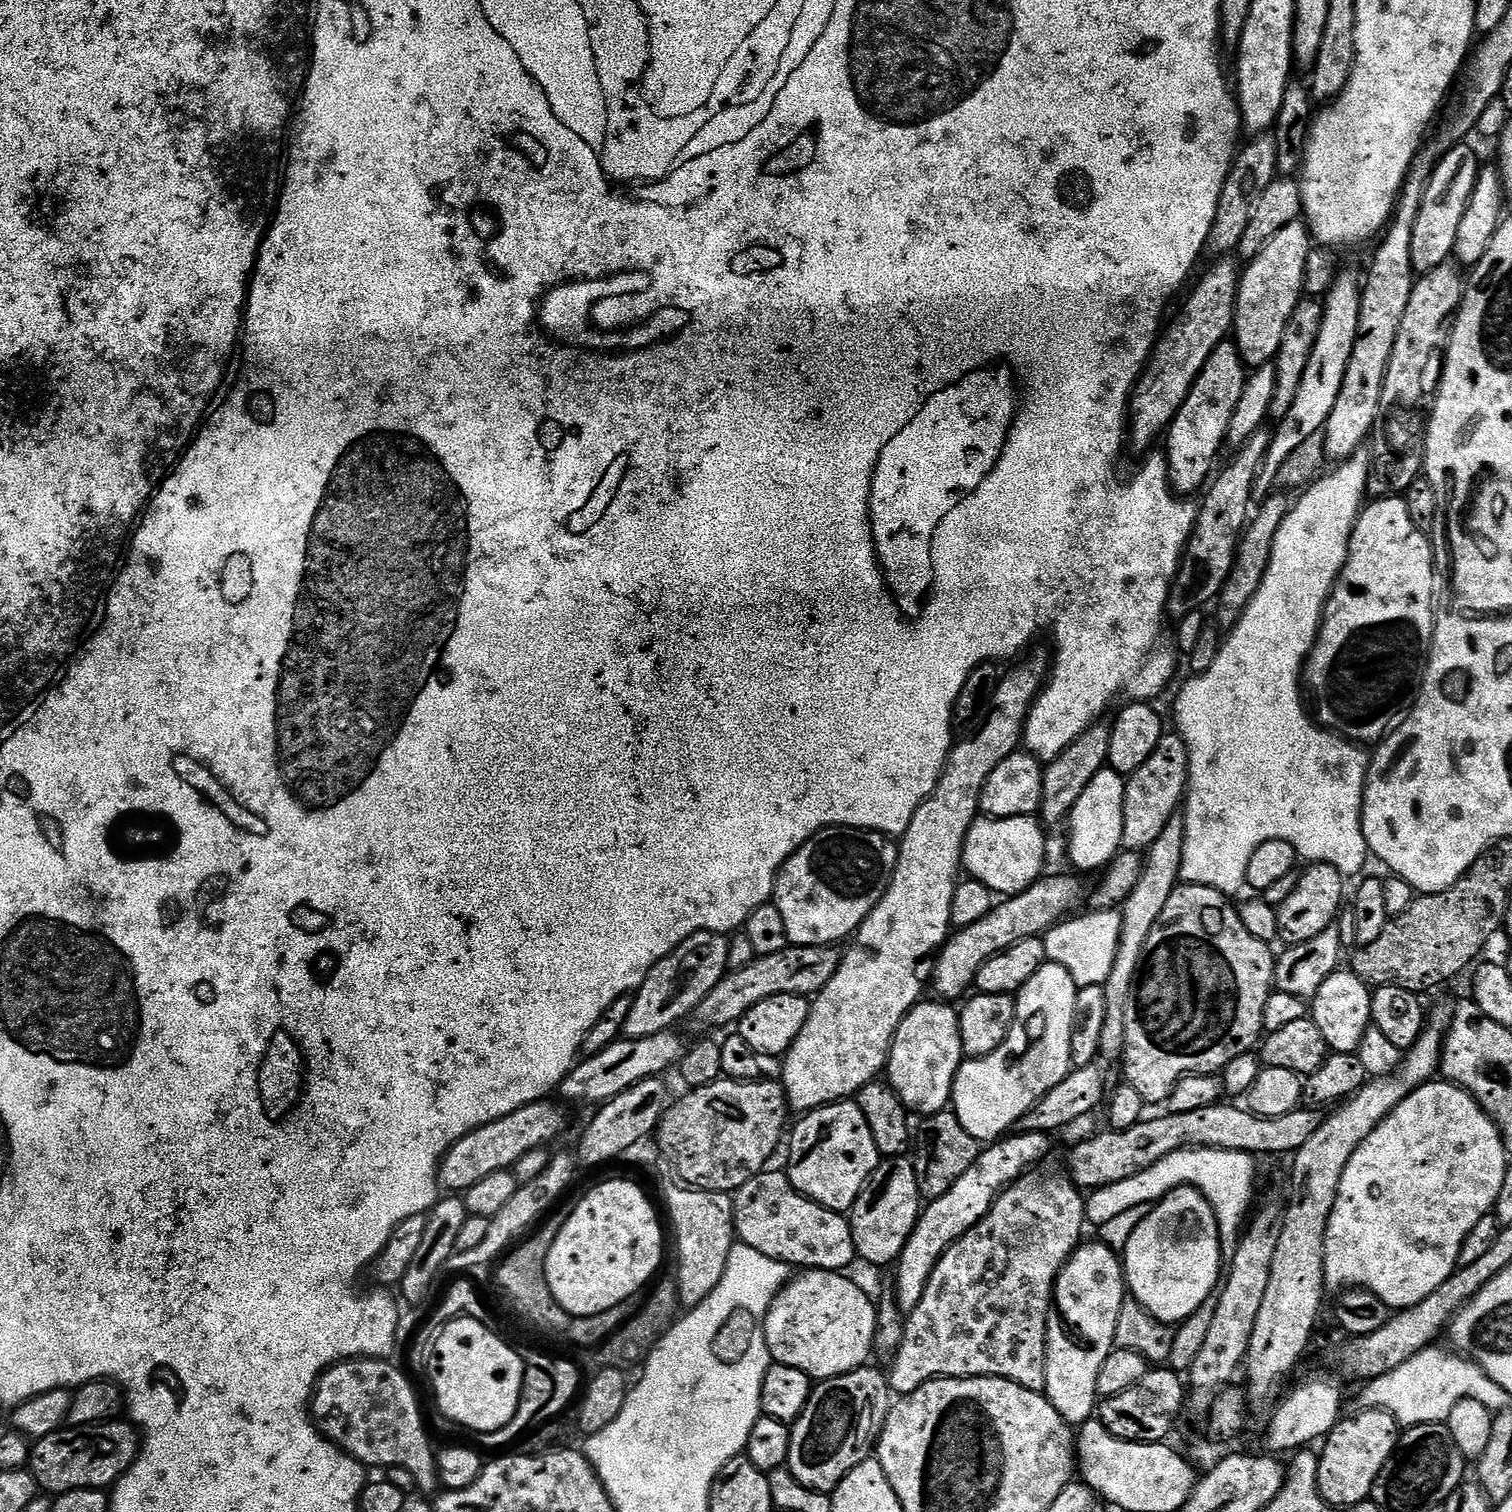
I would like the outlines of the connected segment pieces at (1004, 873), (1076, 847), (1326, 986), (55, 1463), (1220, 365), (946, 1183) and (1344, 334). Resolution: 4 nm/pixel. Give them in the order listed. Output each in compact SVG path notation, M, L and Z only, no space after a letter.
M1035 815L1007 816L1001 820L977 818L970 826L970 830L964 839L963 871L971 879L986 885L997 897L1007 898L1016 896L1045 875L1044 859L1048 856L1048 840L1044 837L1044 831L1046 831L1045 825Z
M1106 766L1098 774L1094 774L1090 786L1082 790L1082 798L1078 798L1078 802L1072 807L1072 814L1066 821L1068 856L1074 867L1081 868L1076 869L1081 873L1099 873L1107 869L1121 851L1125 783L1125 777Z
M1338 970L1322 982L1318 994L1309 1001L1294 998L1294 994L1273 991L1266 998L1264 1011L1264 1032L1282 1030L1289 1022L1298 1022L1309 1015L1308 1007L1312 1007L1310 1018L1322 1030L1322 1038L1326 1038L1332 1052L1356 1052L1359 1049L1366 1030L1372 1024L1373 989L1359 980L1351 970Z
M124 1418L81 1428L65 1426L33 1443L30 1471L37 1485L48 1494L87 1488L108 1490L128 1473L140 1453L141 1443L142 1436L136 1425Z
M1231 339L1222 341L1214 354L1206 358L1206 366L1202 366L1186 402L1182 402L1166 433L1168 480L1177 493L1199 493L1209 483L1217 467L1216 455L1219 454L1220 447L1225 447L1230 418L1234 418L1234 410L1238 410L1238 402L1242 399L1242 390L1247 381L1248 372L1238 346Z
M945 1110L927 1117L919 1125L918 1139L914 1144L914 1163L918 1174L918 1190L925 1201L937 1200L974 1166L974 1162L982 1151L981 1141L975 1140L970 1134L966 1134L966 1126L958 1122L955 1111Z
M1341 271L1332 284L1326 299L1323 301L1324 321L1322 334L1318 334L1318 343L1314 346L1314 354L1310 354L1310 362L1306 365L1306 374L1302 374L1302 386L1298 386L1298 398L1294 398L1294 406L1290 406L1290 414L1275 425L1272 432L1272 445L1262 465L1263 479L1275 481L1278 470L1310 434L1321 431L1330 418L1330 410L1334 410L1334 402L1338 402L1338 394L1342 390L1342 382L1346 378L1346 366L1350 362L1350 354L1354 350L1354 342L1358 334L1358 318L1360 317L1361 281L1356 280L1352 272Z

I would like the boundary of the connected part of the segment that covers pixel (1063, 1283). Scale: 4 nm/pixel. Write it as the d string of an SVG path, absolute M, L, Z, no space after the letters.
M1081 1243L1073 1252L1056 1279L1054 1311L1048 1318L1048 1365L1046 1366L1046 1393L1049 1402L1062 1414L1067 1424L1079 1426L1093 1419L1098 1408L1098 1370L1102 1362L1116 1347L1114 1334L1118 1330L1118 1318L1126 1299L1126 1281L1121 1257L1104 1244Z

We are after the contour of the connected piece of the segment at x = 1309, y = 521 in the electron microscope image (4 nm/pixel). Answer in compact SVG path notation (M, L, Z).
M1364 450L1356 452L1350 459L1343 461L1337 467L1340 468L1337 472L1330 473L1331 471L1329 471L1327 474L1321 475L1316 483L1309 484L1307 488L1303 489L1301 496L1304 497L1291 505L1287 519L1284 519L1278 528L1264 581L1258 586L1257 593L1240 613L1240 620L1237 621L1235 628L1227 633L1220 647L1218 658L1214 660L1214 665L1210 666L1209 670L1191 675L1174 700L1172 712L1176 724L1175 731L1187 742L1188 750L1189 786L1182 805L1184 849L1182 850L1182 870L1180 871L1181 881L1185 884L1201 884L1225 894L1233 894L1232 892L1238 891L1240 887L1242 889L1245 887L1246 866L1250 866L1250 854L1254 854L1254 850L1258 850L1258 846L1262 846L1262 842L1274 842L1275 840L1290 842L1290 846L1294 846L1297 857L1301 861L1308 860L1307 862L1312 864L1329 864L1339 870L1341 876L1345 878L1356 875L1359 877L1364 863L1370 860L1368 843L1364 837L1360 817L1364 809L1364 783L1368 777L1369 753L1361 745L1346 740L1343 736L1337 736L1335 732L1329 732L1316 724L1307 710L1302 693L1303 666L1308 659L1309 652L1316 644L1316 635L1320 633L1320 621L1324 619L1324 608L1328 605L1328 597L1332 595L1332 587L1335 586L1336 579L1340 577L1340 571L1344 569L1344 563L1348 557L1348 544L1352 540L1352 531L1366 500L1370 467L1370 456L1366 452Z

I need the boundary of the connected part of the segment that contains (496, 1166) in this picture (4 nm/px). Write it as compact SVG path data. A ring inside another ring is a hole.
M545 1098L522 1106L522 1110L514 1110L514 1114L506 1114L506 1118L498 1118L454 1142L440 1163L441 1189L463 1194L470 1190L470 1186L478 1186L482 1178L510 1170L528 1151L548 1148L551 1140L558 1139L564 1132L564 1112L559 1103L552 1102Z

